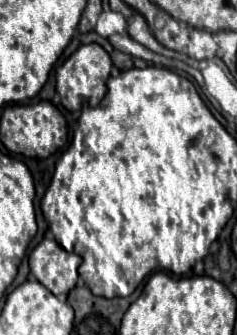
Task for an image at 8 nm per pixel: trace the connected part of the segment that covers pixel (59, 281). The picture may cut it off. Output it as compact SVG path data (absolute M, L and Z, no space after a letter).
M43 239L29 255L31 273L61 299L75 287L79 265L81 257L61 249L55 239Z

